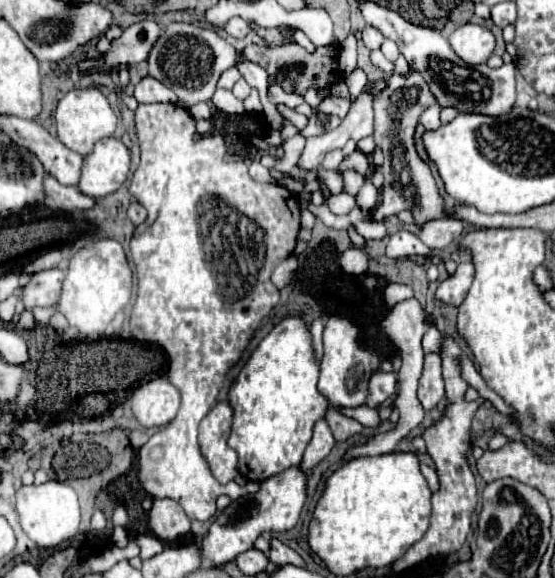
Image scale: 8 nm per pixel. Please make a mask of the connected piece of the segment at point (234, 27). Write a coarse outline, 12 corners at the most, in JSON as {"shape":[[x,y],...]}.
{"shape":[[233,17],[227,23],[227,31],[241,39],[249,33],[249,23],[241,17]]}

